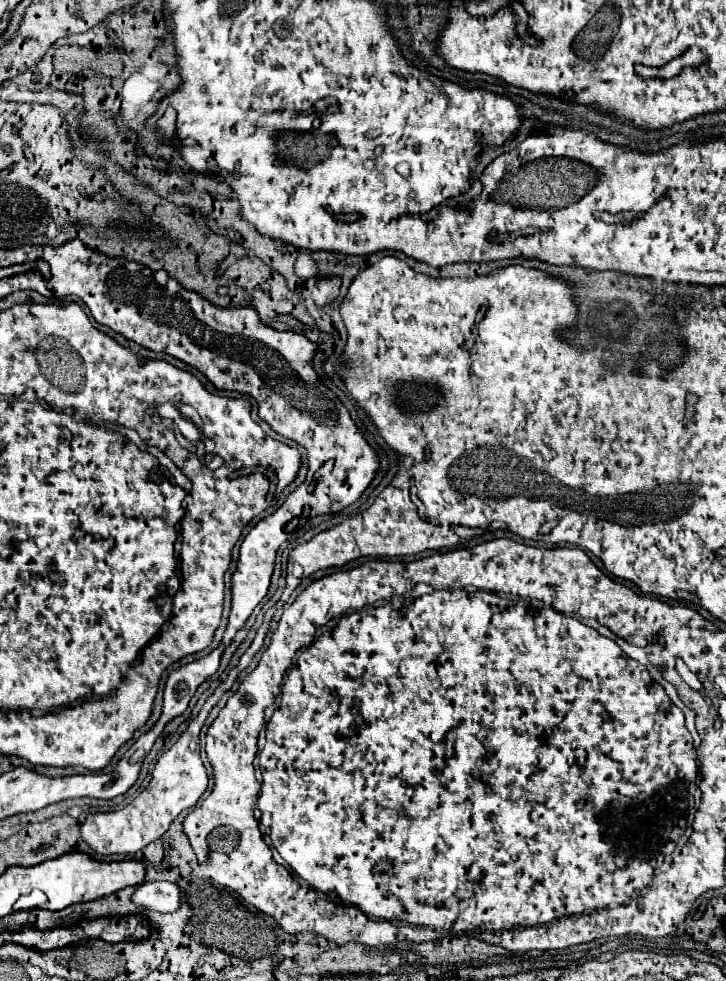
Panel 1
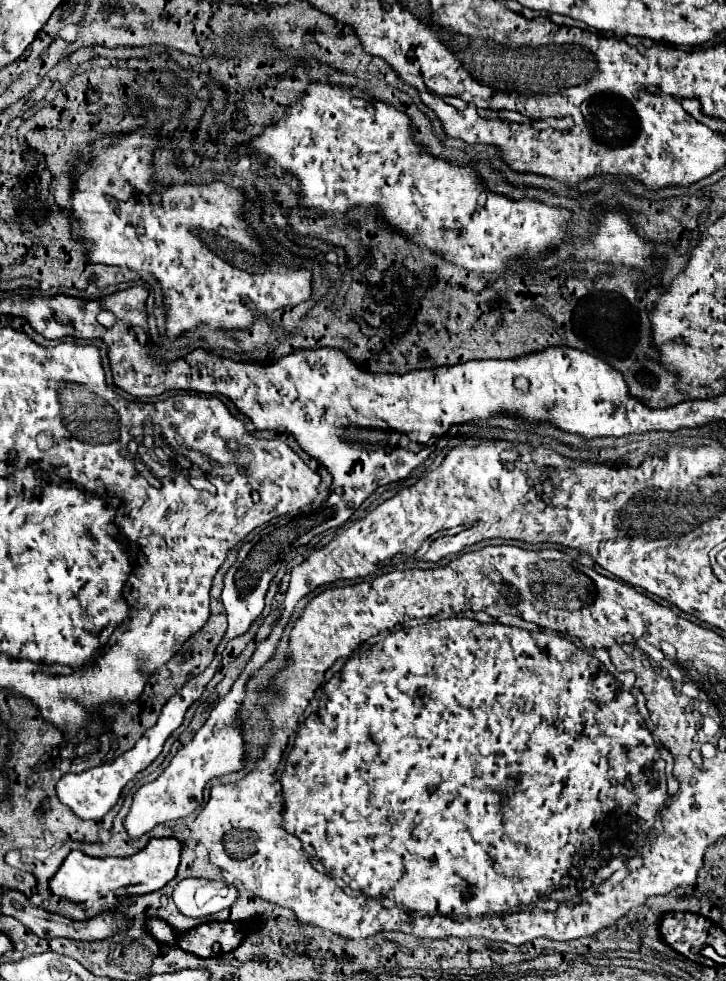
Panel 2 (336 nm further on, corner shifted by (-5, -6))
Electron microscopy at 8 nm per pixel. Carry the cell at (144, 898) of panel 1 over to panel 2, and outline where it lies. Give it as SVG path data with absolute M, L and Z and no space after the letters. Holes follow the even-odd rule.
M182 879L176 885L172 897L176 907L184 915L202 917L230 907L236 901L238 891L232 885L226 885L222 881Z

